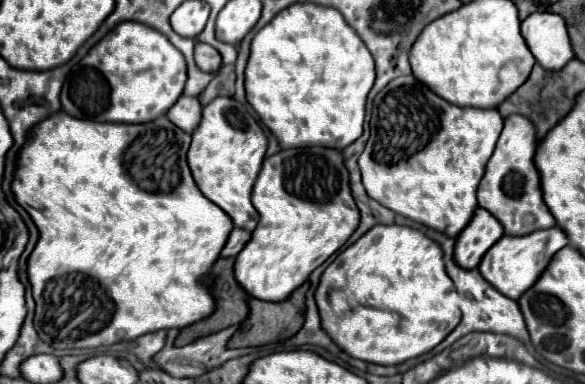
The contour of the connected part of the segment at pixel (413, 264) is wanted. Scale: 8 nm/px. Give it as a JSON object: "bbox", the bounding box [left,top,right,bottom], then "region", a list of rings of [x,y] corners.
{"bbox":[316,225,460,365],"region":[[[376,225],[346,247],[322,273],[316,289],[316,305],[320,309],[322,327],[336,345],[356,359],[378,365],[400,365],[432,351],[460,323],[458,293],[446,273],[440,245],[420,231],[400,225]]]}

